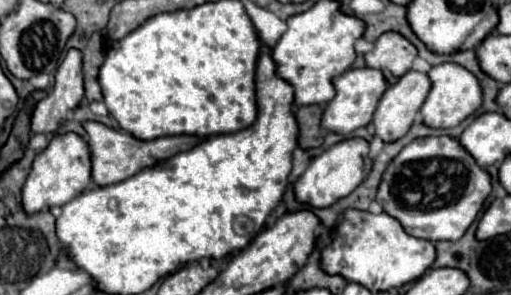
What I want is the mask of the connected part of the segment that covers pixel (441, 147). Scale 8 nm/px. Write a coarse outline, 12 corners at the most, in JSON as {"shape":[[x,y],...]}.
{"shape":[[453,137],[415,139],[377,201],[427,241],[457,241],[493,185]]}

